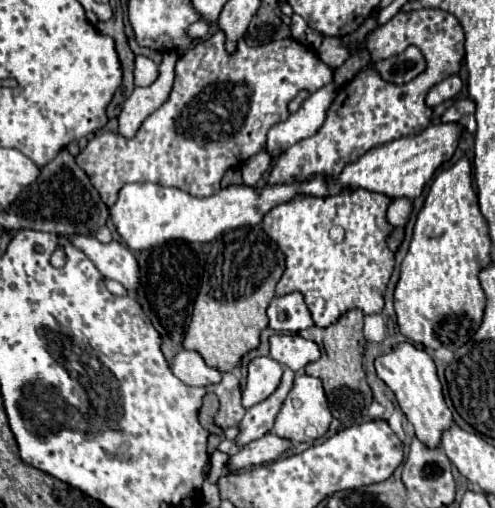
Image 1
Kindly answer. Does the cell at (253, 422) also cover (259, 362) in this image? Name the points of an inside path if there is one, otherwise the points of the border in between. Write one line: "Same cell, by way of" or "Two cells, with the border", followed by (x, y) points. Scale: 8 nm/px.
Two cells, with the border (246, 409), (261, 403), (276, 391), (282, 380), (283, 366)

